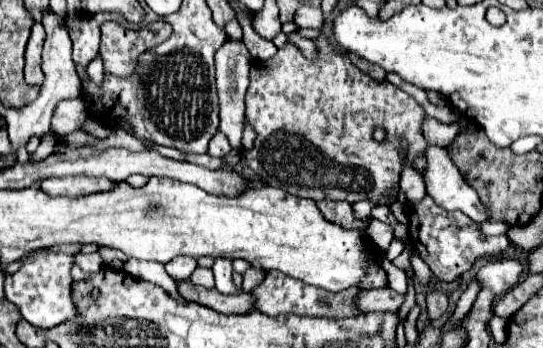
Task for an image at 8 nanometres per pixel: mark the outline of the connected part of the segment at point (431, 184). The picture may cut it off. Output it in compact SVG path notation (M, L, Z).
M430 146L426 152L428 170L424 176L426 192L444 210L460 210L474 222L488 222L488 210L480 202L476 190L462 178L460 170L450 162L446 148Z

